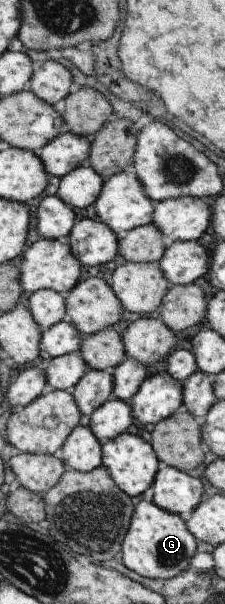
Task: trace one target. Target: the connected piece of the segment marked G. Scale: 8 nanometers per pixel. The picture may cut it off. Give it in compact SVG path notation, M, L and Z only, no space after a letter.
M138 499L130 528L125 536L121 558L132 572L152 579L168 580L192 568L190 560L196 554L198 540L180 516L162 510L153 501Z

